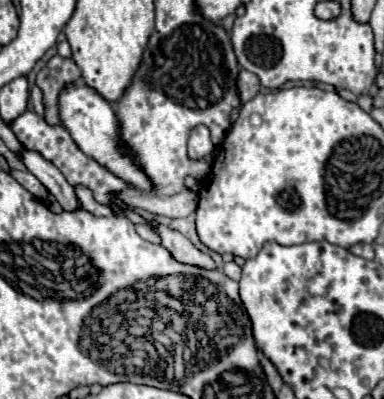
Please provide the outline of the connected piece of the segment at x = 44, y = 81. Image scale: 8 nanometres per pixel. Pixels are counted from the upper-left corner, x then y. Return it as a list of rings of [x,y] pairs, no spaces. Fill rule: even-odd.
[[[54,56],[48,60],[48,64],[38,72],[36,78],[38,86],[44,92],[44,104],[46,104],[46,122],[48,124],[60,124],[58,120],[58,92],[68,82],[80,80],[80,68],[70,60],[62,56]]]

